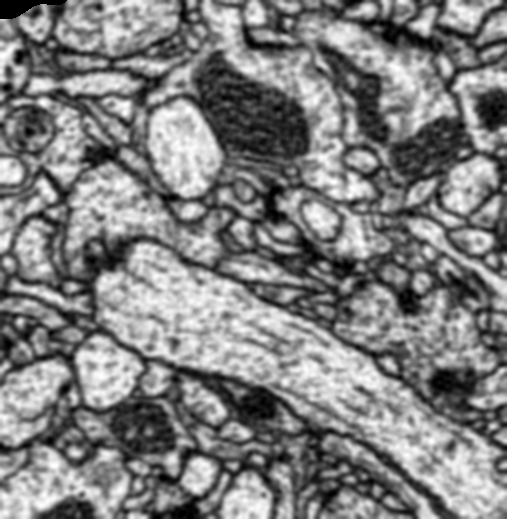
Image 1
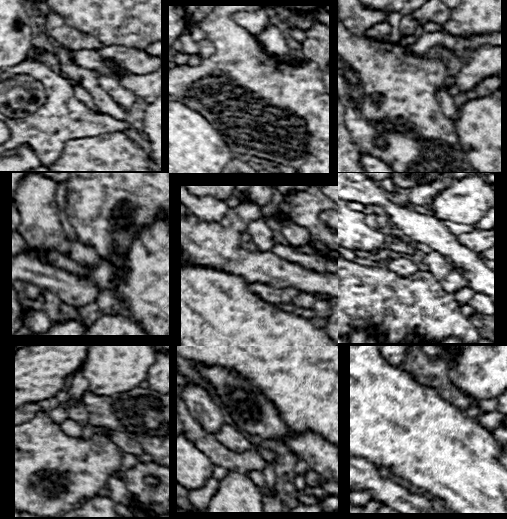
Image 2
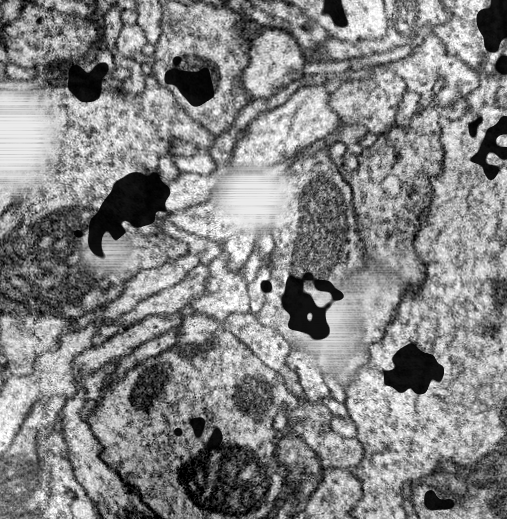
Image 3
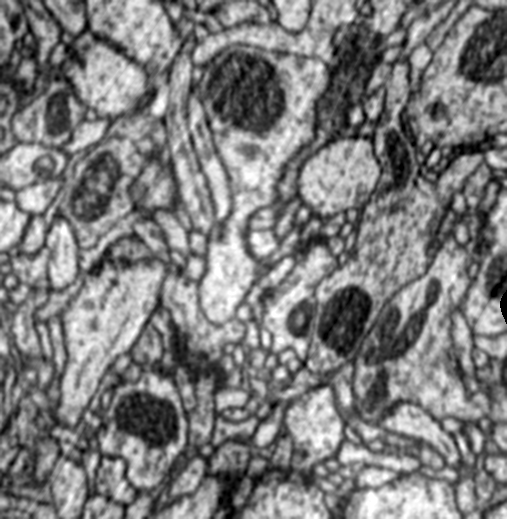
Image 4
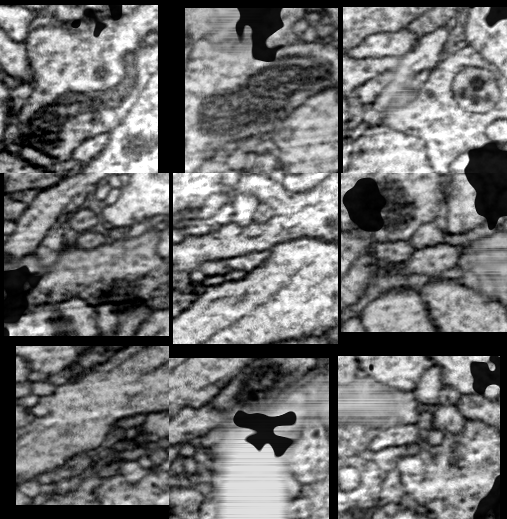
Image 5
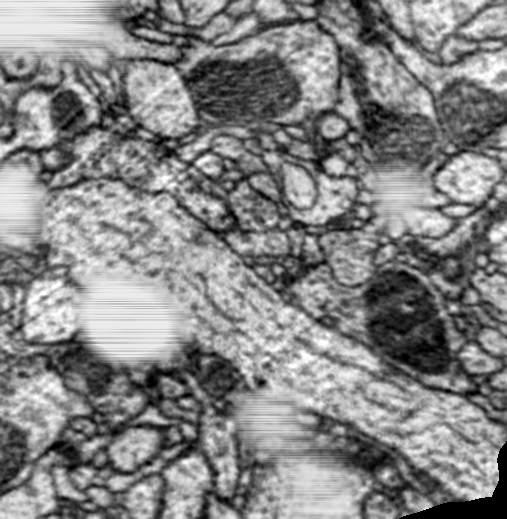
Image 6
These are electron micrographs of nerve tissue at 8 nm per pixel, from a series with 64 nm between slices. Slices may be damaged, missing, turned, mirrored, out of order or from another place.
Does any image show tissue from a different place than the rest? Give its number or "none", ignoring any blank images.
3

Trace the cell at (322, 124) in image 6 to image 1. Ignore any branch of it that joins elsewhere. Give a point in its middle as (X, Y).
(360, 159)

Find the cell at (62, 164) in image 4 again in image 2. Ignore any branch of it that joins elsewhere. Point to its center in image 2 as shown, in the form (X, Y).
(189, 467)

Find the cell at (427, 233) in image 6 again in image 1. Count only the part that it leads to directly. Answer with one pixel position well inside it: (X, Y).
(474, 242)

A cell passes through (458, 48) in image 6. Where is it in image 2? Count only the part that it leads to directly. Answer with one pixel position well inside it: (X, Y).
(490, 85)

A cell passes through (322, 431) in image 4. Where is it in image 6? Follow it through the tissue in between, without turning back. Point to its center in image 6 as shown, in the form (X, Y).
(468, 179)

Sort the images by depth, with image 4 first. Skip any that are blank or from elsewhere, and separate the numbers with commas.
4, 5, 2, 1, 6

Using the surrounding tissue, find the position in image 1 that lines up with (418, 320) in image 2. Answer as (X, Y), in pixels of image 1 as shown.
(439, 340)

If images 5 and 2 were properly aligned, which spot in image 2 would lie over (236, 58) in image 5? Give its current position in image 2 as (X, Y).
(275, 81)

